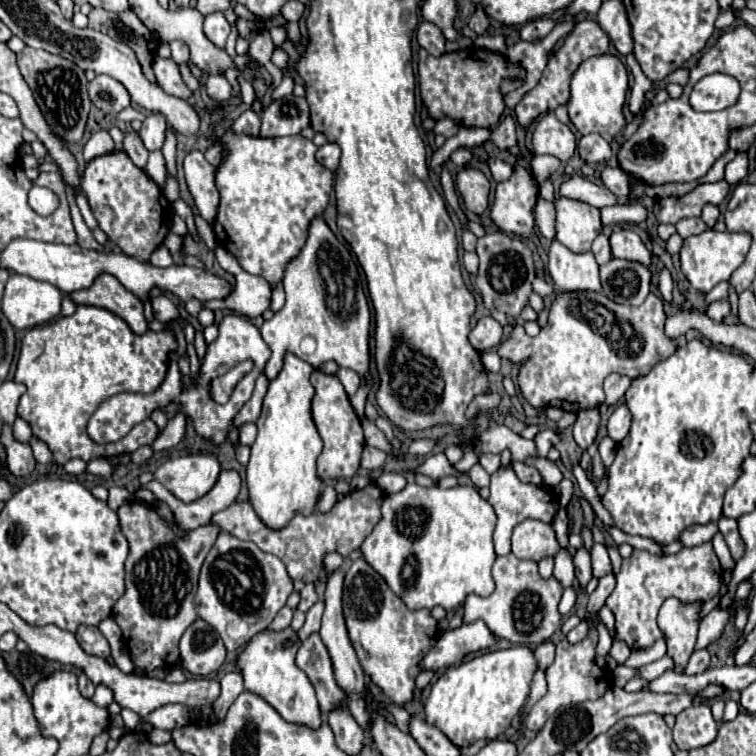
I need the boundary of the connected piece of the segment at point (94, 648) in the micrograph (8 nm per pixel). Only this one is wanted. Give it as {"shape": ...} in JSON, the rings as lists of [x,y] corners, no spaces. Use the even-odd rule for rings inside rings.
{"shape":[[[80,626],[78,632],[76,632],[76,640],[86,654],[100,656],[100,658],[110,658],[108,640],[102,636],[102,632],[96,626]]]}

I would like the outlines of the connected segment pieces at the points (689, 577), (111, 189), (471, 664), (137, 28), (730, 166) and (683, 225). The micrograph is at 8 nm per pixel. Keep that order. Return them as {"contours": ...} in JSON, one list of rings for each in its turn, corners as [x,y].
{"contours":[[[[712,542],[694,548],[682,548],[672,556],[654,556],[648,550],[634,550],[630,558],[622,560],[616,576],[616,588],[608,596],[608,608],[616,616],[616,640],[626,642],[630,650],[648,650],[658,638],[664,638],[656,622],[658,608],[662,608],[664,600],[678,598],[682,604],[710,600],[720,592],[720,584],[722,570],[712,550]]],[[[108,152],[92,158],[82,174],[82,190],[98,226],[108,234],[110,242],[126,252],[126,256],[148,260],[170,232],[170,202],[158,184],[138,168],[126,152]]],[[[528,646],[486,652],[458,666],[450,666],[438,676],[430,690],[424,704],[426,722],[442,730],[458,748],[470,746],[482,738],[492,740],[510,728],[512,718],[524,706],[536,668],[536,658]]],[[[94,8],[88,14],[88,20],[90,20],[90,28],[106,32],[110,38],[118,42],[130,44],[130,48],[136,52],[144,76],[148,80],[154,80],[152,60],[158,44],[154,34],[142,24],[142,20],[138,20],[138,16],[134,16],[132,10],[116,14],[116,12],[106,12],[104,8]]],[[[738,152],[736,158],[732,162],[726,164],[726,174],[724,174],[724,180],[734,186],[738,182],[742,182],[748,174],[748,156],[746,152]]],[[[682,218],[678,224],[676,224],[676,228],[678,228],[678,234],[686,240],[686,238],[690,238],[690,236],[694,236],[694,234],[702,234],[704,230],[708,230],[708,226],[702,222],[702,218]]]]}

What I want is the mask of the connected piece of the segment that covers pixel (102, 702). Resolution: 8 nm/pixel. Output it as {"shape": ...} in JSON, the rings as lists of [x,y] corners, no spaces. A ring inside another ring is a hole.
{"shape":[[[100,684],[96,687],[92,701],[100,707],[108,707],[113,700],[113,692],[108,687]]]}

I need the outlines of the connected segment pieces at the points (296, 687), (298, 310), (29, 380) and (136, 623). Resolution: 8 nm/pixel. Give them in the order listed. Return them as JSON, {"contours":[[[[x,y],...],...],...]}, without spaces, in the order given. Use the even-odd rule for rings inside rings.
{"contours":[[[[292,628],[270,632],[264,630],[256,634],[244,648],[244,652],[238,656],[238,666],[242,668],[244,676],[244,688],[262,696],[272,708],[278,710],[278,714],[290,722],[290,724],[304,724],[308,728],[320,728],[322,726],[322,712],[318,708],[314,686],[310,684],[308,676],[294,664],[296,652],[300,648],[300,640]]],[[[314,216],[308,228],[308,238],[298,256],[290,260],[284,272],[286,304],[272,320],[266,320],[260,328],[264,342],[272,350],[272,358],[266,364],[266,376],[272,380],[282,368],[282,356],[286,352],[310,362],[314,368],[334,360],[340,368],[350,368],[364,380],[358,392],[350,398],[354,412],[364,418],[364,404],[370,394],[370,308],[364,294],[364,282],[350,250],[332,234],[322,216]],[[302,340],[314,340],[314,352],[302,352]]],[[[78,306],[72,316],[60,316],[26,332],[14,376],[16,382],[26,384],[18,414],[30,424],[34,436],[50,446],[54,462],[60,466],[70,458],[94,460],[130,454],[156,440],[158,428],[152,420],[136,424],[116,444],[94,444],[86,434],[86,422],[98,404],[110,396],[120,392],[150,394],[158,390],[166,376],[170,348],[176,346],[176,334],[170,328],[136,334],[120,316],[106,308]]],[[[138,502],[122,504],[118,508],[118,518],[122,532],[130,542],[130,554],[126,560],[126,592],[114,604],[112,618],[122,630],[122,638],[134,668],[142,668],[146,672],[152,672],[154,668],[170,670],[178,666],[180,660],[180,636],[198,618],[194,596],[200,566],[220,530],[212,524],[206,524],[188,532],[184,540],[176,540],[174,532],[158,518],[156,510]],[[172,614],[180,614],[180,622],[176,622],[178,618]],[[148,622],[152,622],[156,628],[148,630]]]]}

